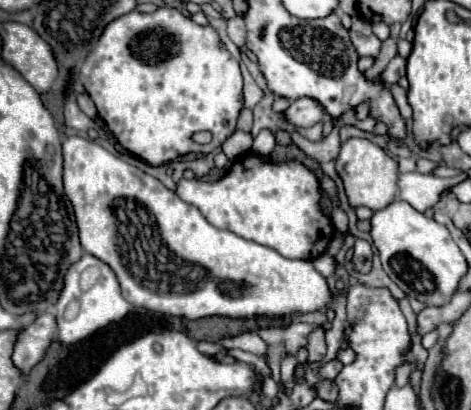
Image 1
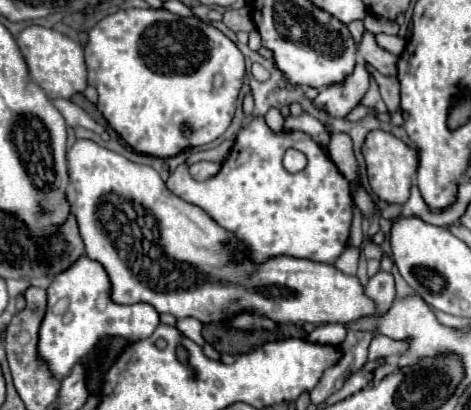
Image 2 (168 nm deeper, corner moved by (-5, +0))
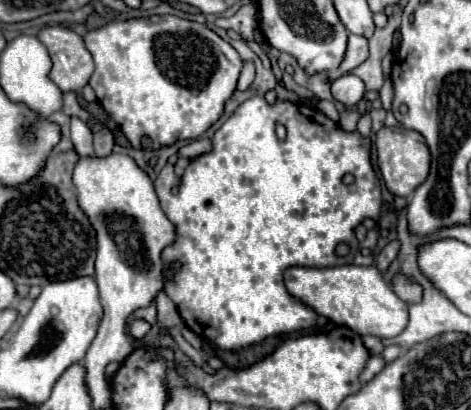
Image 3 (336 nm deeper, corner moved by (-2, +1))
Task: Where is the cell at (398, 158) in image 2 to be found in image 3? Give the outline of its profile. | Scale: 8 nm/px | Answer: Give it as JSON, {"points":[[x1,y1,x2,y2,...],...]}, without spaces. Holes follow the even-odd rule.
{"points":[[396,126,396,128,378,130,374,146,378,152,378,168,388,192,392,192,394,196,408,198,426,180,430,170,430,152,428,152,426,140,414,130]]}

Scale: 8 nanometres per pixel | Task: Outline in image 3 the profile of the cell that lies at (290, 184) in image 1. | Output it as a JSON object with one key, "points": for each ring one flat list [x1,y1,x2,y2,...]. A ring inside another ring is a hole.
{"points":[[254,96,254,98,248,98,244,104,240,104,238,110,216,130,214,138,212,138,212,144,214,144,214,150,210,154,198,156,184,170,182,182,178,182,172,164,168,164,158,174,158,178,154,180,156,194,160,198,162,210,176,224,176,230,178,230,178,242,174,242,170,248,166,248,162,252,162,256,168,262,174,260,174,262,182,264,182,268,178,272,174,272,174,282,166,286,166,294,178,306,178,312,180,312,182,320,186,322,186,326,190,330,194,330,198,336,206,336,208,340,212,340,222,350,236,350,236,348,242,348,242,346,256,344,256,342,264,340,266,336,288,334,288,332,294,332,294,330,312,328,316,324,318,314,312,308,304,306,302,302,298,302,296,298,292,298,286,292,284,282,282,282,282,272,288,266,316,266,316,268,324,268,324,266,336,266,336,264,352,264,352,260,354,260,354,256,358,252,358,240,354,236,354,228,364,218,378,220,378,216,380,216,380,202,382,202,382,198,380,198,380,184,378,184,378,180,374,176,374,170,372,170,372,164,370,164,370,142,364,140,364,138,360,138,358,132,352,132,352,134,344,132,336,122,332,122,330,118,326,118,322,112,318,112,314,108,298,106,298,104,290,104,290,102,280,102,280,100,274,106,268,106,264,98],[276,124,284,124,286,126,286,130,288,130,286,142,280,142,276,138,276,132,274,132],[346,174,352,174,356,178,356,182,354,184,344,184,342,178],[342,242,350,246,348,256,338,256,336,254,336,246,342,244]]}

